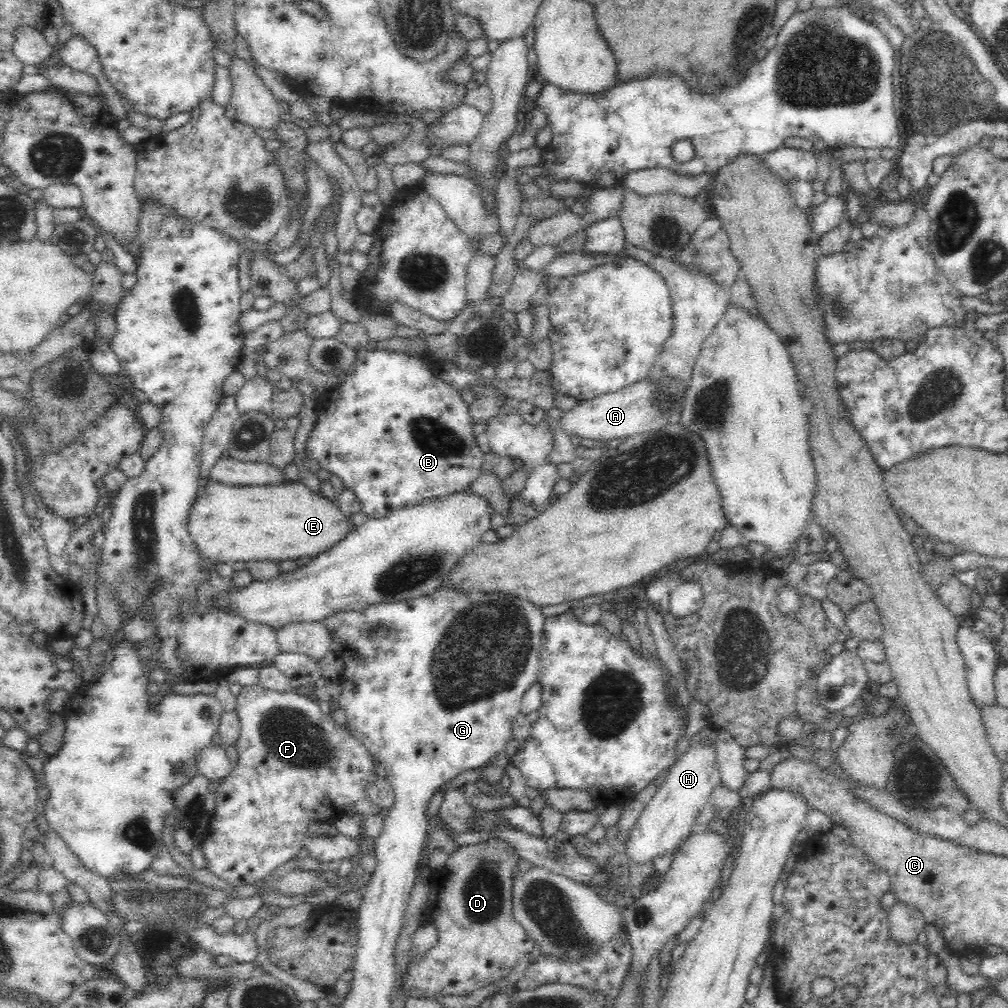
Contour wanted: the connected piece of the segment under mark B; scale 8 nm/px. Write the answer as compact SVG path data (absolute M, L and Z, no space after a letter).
M366 350L357 352L356 362L350 366L350 370L346 373L346 380L334 387L334 390L326 396L322 396L320 404L315 406L315 414L317 420L313 430L306 442L305 459L318 462L321 468L328 470L331 474L336 474L343 482L343 486L351 490L361 504L361 511L372 516L386 516L389 512L396 509L406 508L412 504L418 504L422 500L434 500L440 496L448 496L456 492L464 491L466 488L480 476L481 464L485 455L481 450L483 439L476 438L473 435L473 426L475 422L469 413L469 405L463 401L458 389L452 385L445 383L440 379L441 363L424 359L423 356L410 356L402 352L394 352L388 350Z

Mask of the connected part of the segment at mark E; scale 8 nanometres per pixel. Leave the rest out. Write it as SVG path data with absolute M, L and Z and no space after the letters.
M209 480L203 490L199 491L192 504L188 518L187 529L194 541L200 556L210 562L233 563L258 560L296 560L299 557L310 556L331 549L339 543L350 531L354 530L350 516L346 516L336 501L332 502L315 493L306 485L297 481L287 481L284 484L229 485L220 481Z

